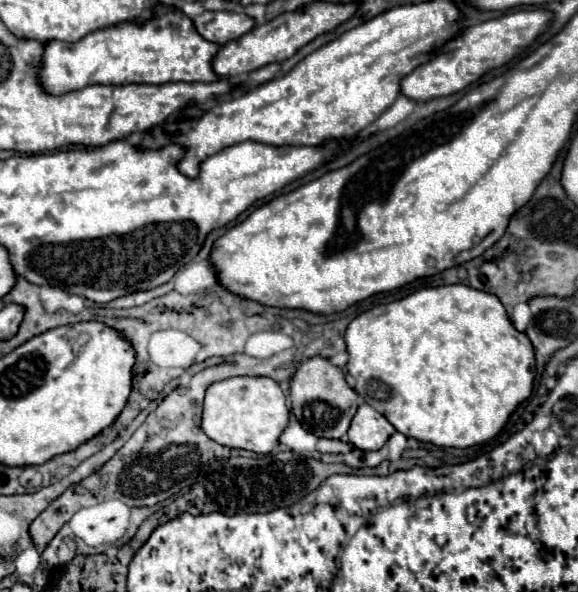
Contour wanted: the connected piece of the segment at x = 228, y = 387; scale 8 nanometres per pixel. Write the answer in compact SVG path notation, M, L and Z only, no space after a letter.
M230 377L224 381L216 381L206 389L204 411L202 411L202 431L216 443L236 449L246 449L254 453L270 453L278 445L280 433L288 425L290 409L286 407L286 395L278 387L278 383L270 377Z

